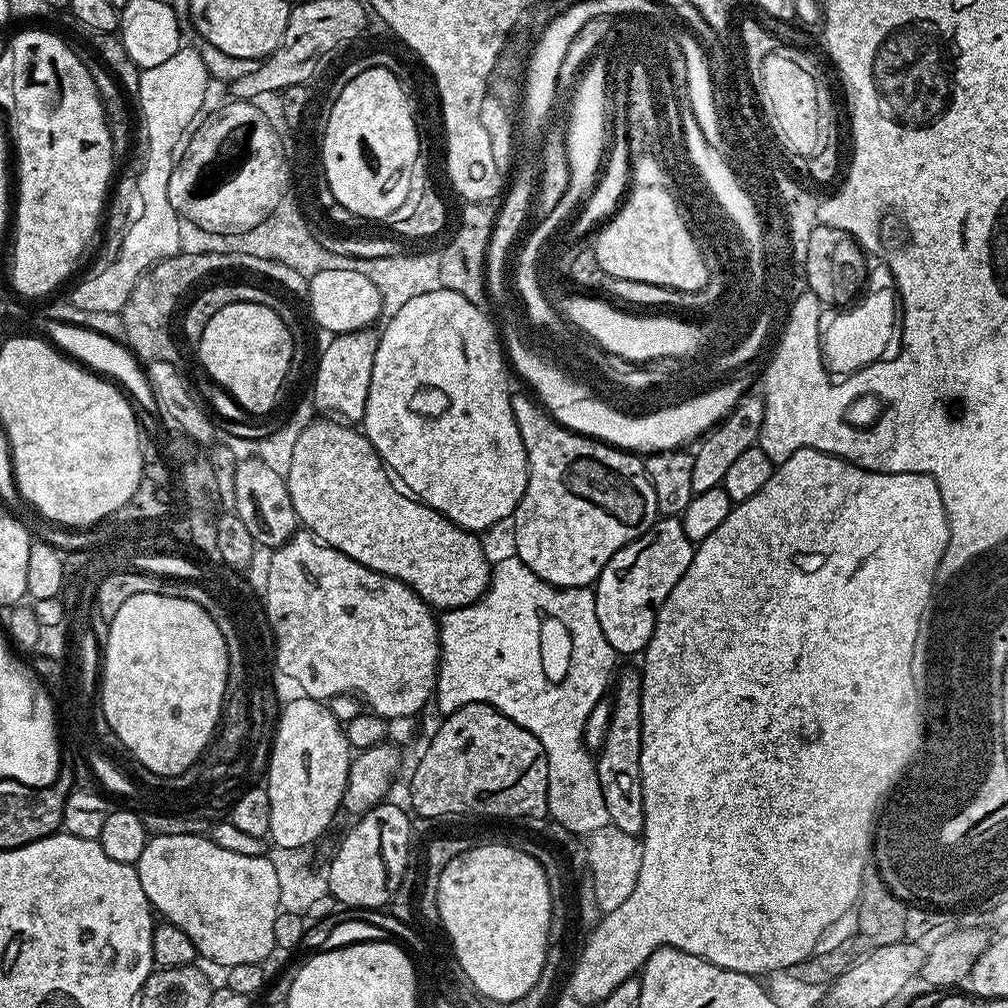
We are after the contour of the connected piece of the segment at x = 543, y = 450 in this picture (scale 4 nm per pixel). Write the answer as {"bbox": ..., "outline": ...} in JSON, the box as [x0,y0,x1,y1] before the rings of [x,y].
{"bbox":[510,394,658,588],"outline":[[[516,394],[512,397],[514,422],[518,422],[518,434],[522,434],[522,442],[526,446],[526,454],[528,455],[526,490],[522,494],[522,498],[510,520],[512,536],[516,539],[514,555],[523,564],[530,566],[530,570],[534,570],[534,574],[538,574],[538,578],[542,578],[547,584],[553,584],[555,588],[586,588],[595,585],[597,578],[606,566],[606,562],[610,562],[610,558],[614,558],[614,554],[618,554],[618,550],[622,550],[622,546],[626,546],[631,540],[637,540],[642,533],[650,530],[650,526],[658,519],[654,486],[650,486],[648,476],[644,472],[644,460],[639,455],[633,454],[631,451],[625,451],[622,448],[612,447],[601,440],[592,439],[591,436],[581,436],[577,432],[572,432],[554,420],[531,395],[529,396]]]}

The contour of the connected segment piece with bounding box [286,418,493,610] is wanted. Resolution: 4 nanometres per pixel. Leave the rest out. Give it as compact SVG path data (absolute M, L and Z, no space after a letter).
M320 418L324 420L316 420L313 424L304 424L298 434L298 442L294 442L294 450L290 458L290 466L288 467L288 489L290 490L290 502L294 502L294 510L296 511L297 521L307 531L311 532L321 544L328 544L334 550L338 550L342 554L346 554L350 558L354 558L354 562L358 562L362 566L366 566L375 572L386 574L390 578L402 581L406 586L410 586L433 610L447 610L450 608L464 608L468 604L474 603L484 595L488 584L492 581L493 565L488 564L488 556L484 553L484 548L480 545L481 537L477 533L469 532L467 528L455 527L452 520L443 518L432 518L436 520L426 521L422 516L426 513L425 505L421 504L415 496L396 496L396 491L392 489L392 484L388 484L388 480L384 480L384 472L380 472L380 464L376 464L376 456L372 456L375 446L364 437L363 431L354 429L347 423L341 422L336 418Z

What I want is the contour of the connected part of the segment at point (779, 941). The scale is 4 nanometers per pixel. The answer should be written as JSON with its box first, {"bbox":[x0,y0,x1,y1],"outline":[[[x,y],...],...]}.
{"bbox":[570,448,945,1005],"outline":[[[803,448],[790,454],[786,462],[775,465],[770,482],[766,482],[766,486],[762,486],[762,490],[758,490],[754,498],[746,498],[746,502],[735,505],[730,510],[726,522],[722,522],[722,526],[718,526],[718,530],[714,530],[710,538],[701,540],[695,545],[692,561],[686,574],[678,578],[678,586],[674,586],[666,602],[662,602],[658,610],[654,634],[650,638],[648,647],[642,653],[644,668],[642,667],[640,678],[640,709],[642,710],[640,765],[642,766],[642,798],[644,799],[644,830],[642,833],[644,849],[642,850],[641,870],[638,872],[637,884],[634,886],[633,893],[616,910],[603,913],[599,917],[601,920],[597,922],[596,929],[588,936],[588,945],[581,950],[580,957],[576,960],[576,969],[572,972],[570,994],[580,1005],[603,1005],[610,992],[622,982],[633,979],[643,969],[650,954],[659,948],[677,948],[703,960],[709,960],[714,966],[741,972],[747,976],[760,978],[763,977],[763,972],[783,973],[790,966],[794,966],[794,962],[802,962],[806,957],[813,955],[818,948],[816,943],[823,938],[824,931],[831,924],[838,923],[848,911],[849,915],[857,907],[860,887],[864,884],[864,870],[870,864],[874,821],[882,804],[882,794],[888,793],[888,785],[892,781],[891,776],[899,772],[911,752],[916,752],[916,740],[920,740],[921,731],[918,730],[916,724],[916,696],[912,696],[912,683],[908,682],[908,664],[909,657],[912,655],[912,641],[916,633],[920,609],[924,607],[924,601],[927,600],[933,568],[936,567],[936,560],[939,560],[945,537],[944,512],[941,511],[940,500],[937,499],[935,490],[927,487],[922,481],[912,482],[910,478],[901,476],[896,477],[896,481],[888,486],[882,487],[876,473],[866,470],[857,472],[859,466],[813,448]]]}

